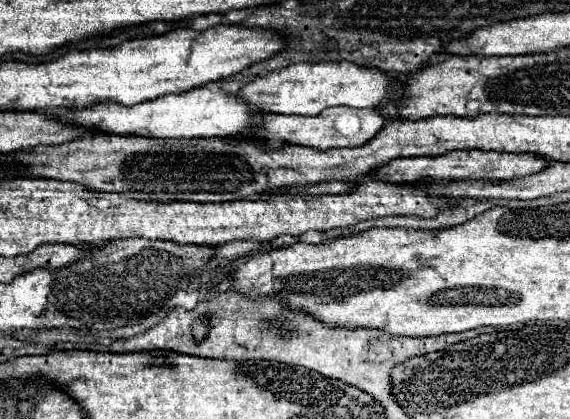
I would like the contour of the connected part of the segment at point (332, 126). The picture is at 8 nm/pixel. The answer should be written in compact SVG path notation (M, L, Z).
M331 107L313 117L303 115L277 115L271 113L267 119L267 127L259 131L259 139L267 141L269 147L281 147L283 143L295 143L315 149L341 149L341 147L359 147L373 139L385 125L385 119L379 111L359 111L351 107Z

